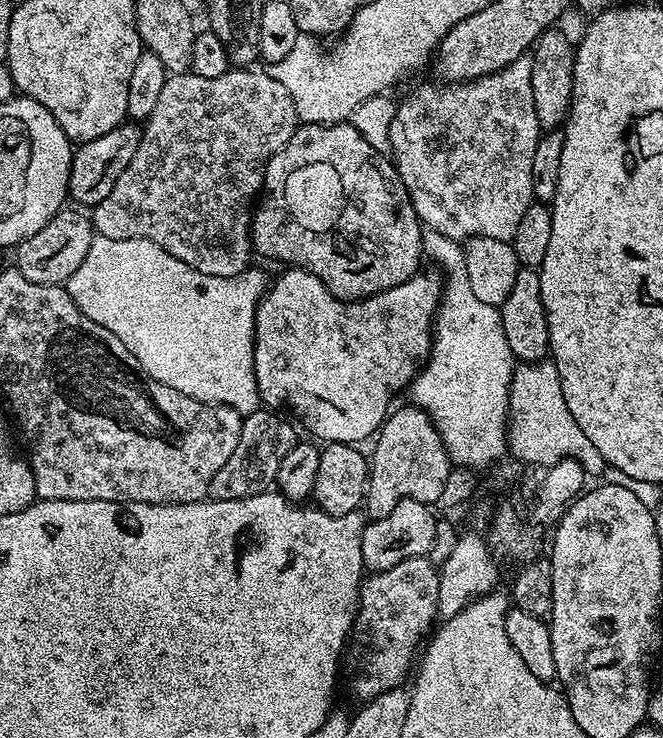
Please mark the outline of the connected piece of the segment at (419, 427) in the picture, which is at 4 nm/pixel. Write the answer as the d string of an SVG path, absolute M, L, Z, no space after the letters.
M407 406L391 413L375 437L376 449L370 452L370 471L366 493L367 515L373 520L386 518L394 506L403 500L417 500L423 504L435 505L442 494L447 476L454 465L448 459L448 448L440 431L432 424L423 408Z

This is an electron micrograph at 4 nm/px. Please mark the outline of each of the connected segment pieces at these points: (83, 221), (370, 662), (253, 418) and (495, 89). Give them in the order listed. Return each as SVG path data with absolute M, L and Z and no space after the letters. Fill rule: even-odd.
M68 211L57 212L54 218L50 218L50 222L46 222L46 226L42 226L42 230L38 230L38 234L15 245L14 266L19 272L26 274L30 282L63 285L74 274L74 270L78 270L78 266L86 262L86 254L90 254L94 239L91 219L85 213L83 216L80 212Z
M428 556L406 558L406 562L398 562L398 566L390 570L369 575L360 585L360 605L356 611L356 620L352 624L350 643L346 648L346 668L348 664L352 688L361 696L361 701L372 700L378 694L391 688L399 688L405 683L404 679L407 678L408 671L409 676L413 671L414 661L426 637L437 623L440 573L437 565L435 563L432 565L430 561Z
M257 410L243 417L234 454L230 454L230 459L222 465L222 470L218 470L214 478L210 478L208 496L211 499L245 500L260 492L269 491L275 485L282 458L286 458L286 454L290 454L290 450L298 442L298 436L292 429L293 421L283 420L280 414L276 410Z
M525 54L510 62L502 70L492 72L489 76L480 76L477 80L465 80L463 82L435 82L436 84L420 84L408 97L402 99L396 105L394 122L390 122L390 142L392 150L391 159L396 165L396 172L400 175L400 181L408 196L412 199L412 205L416 211L421 225L427 231L446 234L450 242L465 242L472 236L482 238L496 238L511 241L514 230L518 230L518 222L522 214L532 203L532 167L534 166L534 150L538 146L542 131L538 117L534 110L533 91L530 86L531 55Z

